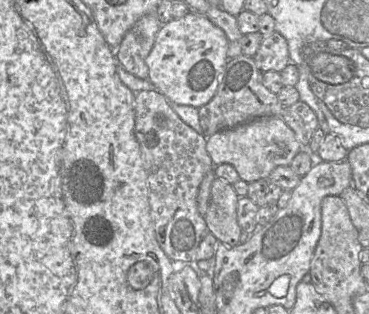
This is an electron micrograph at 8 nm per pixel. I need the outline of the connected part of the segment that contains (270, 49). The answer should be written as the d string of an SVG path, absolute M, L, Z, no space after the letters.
M274 31L263 37L260 47L252 58L262 72L280 73L290 63L287 41L281 34Z

